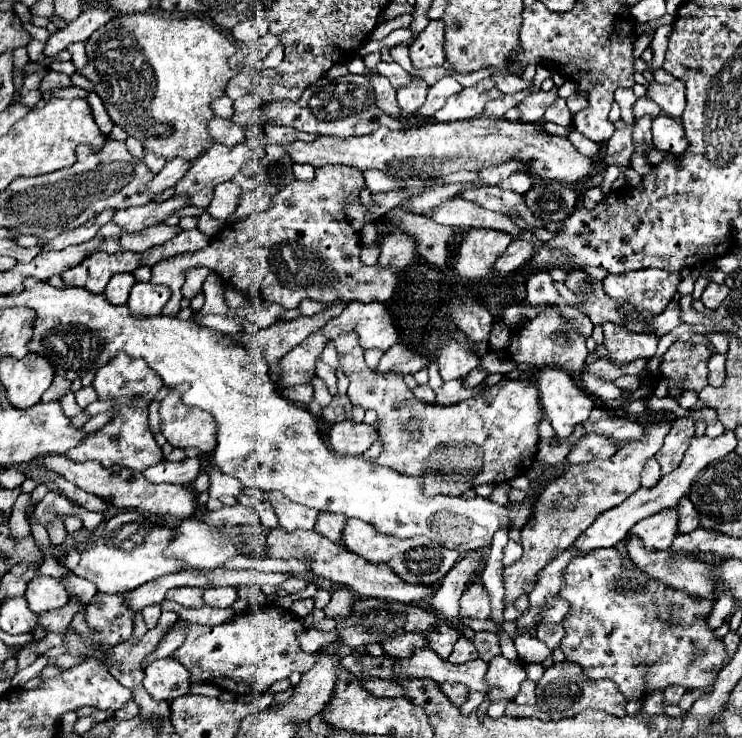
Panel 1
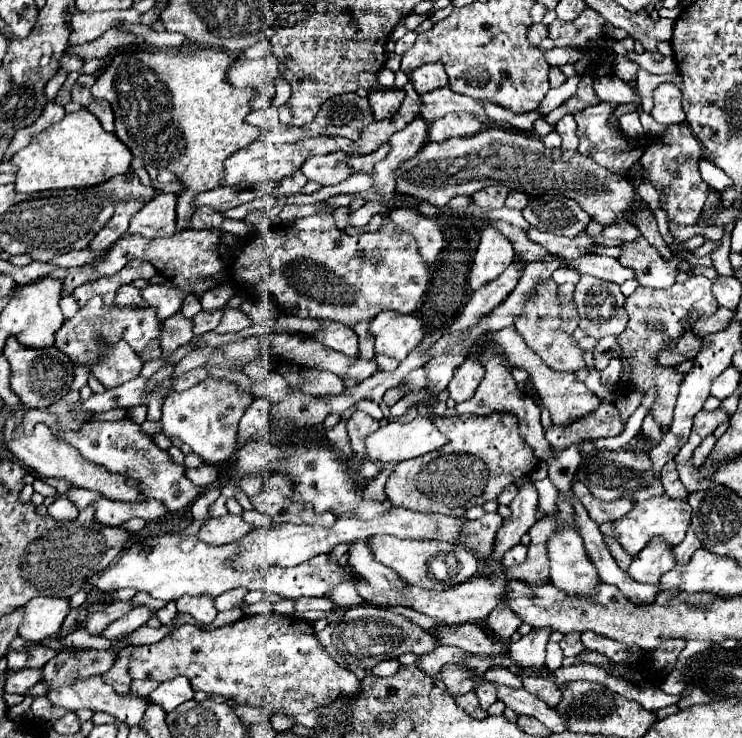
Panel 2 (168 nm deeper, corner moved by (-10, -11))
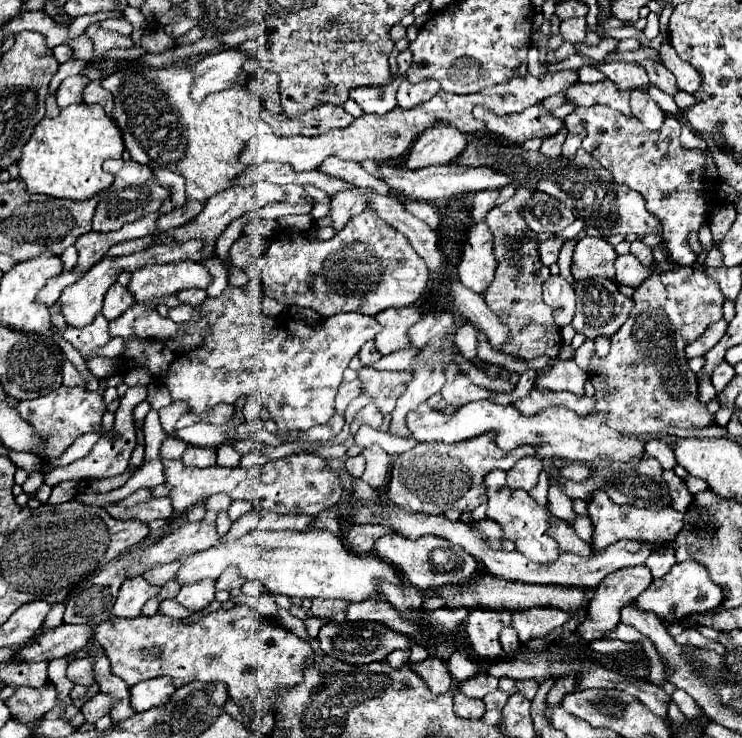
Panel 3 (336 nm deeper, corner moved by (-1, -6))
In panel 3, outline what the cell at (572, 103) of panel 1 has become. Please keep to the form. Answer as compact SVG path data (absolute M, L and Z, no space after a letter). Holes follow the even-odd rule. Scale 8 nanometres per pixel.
M611 80L597 82L597 84L583 84L575 82L565 90L567 104L571 106L593 106L593 104L609 104L609 107L632 116L630 112L629 92L617 92L617 86Z

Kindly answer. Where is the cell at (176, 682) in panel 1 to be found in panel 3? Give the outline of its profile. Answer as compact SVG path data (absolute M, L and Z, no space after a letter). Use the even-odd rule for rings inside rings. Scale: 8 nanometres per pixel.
M159 676L155 680L135 684L129 692L131 692L131 704L135 706L135 710L143 712L169 702L169 698L175 692L175 686L169 676Z

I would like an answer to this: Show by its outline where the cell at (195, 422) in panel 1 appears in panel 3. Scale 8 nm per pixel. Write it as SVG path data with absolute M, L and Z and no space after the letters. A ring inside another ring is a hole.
M229 286L219 298L207 298L201 304L201 310L205 312L203 318L179 324L181 332L177 338L165 342L139 338L127 340L127 348L123 352L125 364L149 368L155 378L162 378L173 401L187 402L189 414L199 418L213 412L219 404L237 402L237 398L243 394L263 394L265 408L281 432L309 430L317 424L327 424L327 420L335 414L333 400L339 384L343 382L343 372L347 370L349 360L361 350L365 342L379 334L379 322L375 322L373 316L351 312L323 318L323 326L309 328L285 314L277 318L263 316L259 302L259 298L247 294L243 288Z

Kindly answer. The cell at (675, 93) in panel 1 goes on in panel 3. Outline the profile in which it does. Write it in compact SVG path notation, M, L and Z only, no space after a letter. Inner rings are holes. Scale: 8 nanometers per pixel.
M631 90L631 112L635 118L643 122L647 130L659 130L667 118L667 112L663 112L649 94L641 90Z

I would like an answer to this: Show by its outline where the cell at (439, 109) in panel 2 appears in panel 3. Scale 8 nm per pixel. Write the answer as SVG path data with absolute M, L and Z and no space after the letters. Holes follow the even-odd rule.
M537 104L521 114L505 116L497 116L483 106L475 106L473 116L481 120L487 126L487 130L511 140L513 144L523 144L531 138L549 138L557 134L559 128L563 126L563 120L551 116L549 112L543 112Z

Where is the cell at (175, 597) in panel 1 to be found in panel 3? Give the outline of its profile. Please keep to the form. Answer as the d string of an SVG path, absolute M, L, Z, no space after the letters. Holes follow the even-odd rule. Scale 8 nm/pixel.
M201 580L201 582L193 582L189 586L183 586L175 600L191 612L199 612L199 610L207 608L213 602L213 598L215 598L215 582Z

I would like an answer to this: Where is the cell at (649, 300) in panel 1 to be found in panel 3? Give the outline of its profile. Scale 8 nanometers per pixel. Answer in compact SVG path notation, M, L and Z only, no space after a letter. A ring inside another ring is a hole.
M681 266L681 268L675 268L671 272L665 272L665 274L653 274L649 276L641 286L635 288L635 294L631 296L633 300L633 310L627 318L627 322L621 326L621 330L617 330L613 336L611 336L611 352L605 356L605 358L591 358L591 380L593 380L593 386L595 386L595 412L607 412L607 424L621 432L621 434L631 434L631 436L639 436L639 434L665 434L667 426L677 426L677 428L703 428L707 424L713 422L713 414L709 414L709 410L705 406L699 404L697 400L697 390L695 390L695 374L689 370L687 366L687 360L685 360L685 346L687 342L693 342L695 338L699 338L699 334L703 334L703 330L711 324L711 322L717 322L721 320L723 312L721 312L721 306L725 302L723 294L719 294L719 286L715 286L715 280L713 278L707 278L703 274L701 268L687 268L687 266Z

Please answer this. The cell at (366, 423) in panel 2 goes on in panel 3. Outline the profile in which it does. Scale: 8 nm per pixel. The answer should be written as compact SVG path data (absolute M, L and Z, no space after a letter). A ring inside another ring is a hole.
M377 444L363 448L361 456L367 460L365 472L363 472L363 480L371 486L371 488L381 488L387 484L387 472L389 472L389 454L385 450L381 450Z

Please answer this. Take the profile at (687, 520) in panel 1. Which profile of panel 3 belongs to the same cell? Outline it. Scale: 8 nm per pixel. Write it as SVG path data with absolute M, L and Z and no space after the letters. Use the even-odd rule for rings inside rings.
M665 544L657 550L651 552L651 556L647 558L647 568L651 570L653 578L663 578L663 574L667 574L671 570L671 566L675 564L675 550L671 544Z

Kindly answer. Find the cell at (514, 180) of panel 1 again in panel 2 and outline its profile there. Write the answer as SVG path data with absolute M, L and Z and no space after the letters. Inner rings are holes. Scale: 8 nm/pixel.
M510 191L508 193L508 199L504 203L506 207L510 209L524 209L528 205L528 197L524 193L518 193L518 191Z

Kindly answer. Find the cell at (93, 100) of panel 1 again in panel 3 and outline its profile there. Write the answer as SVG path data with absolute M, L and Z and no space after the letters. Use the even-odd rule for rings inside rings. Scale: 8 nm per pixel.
M91 80L83 88L83 102L87 102L87 104L99 104L105 110L105 114L111 114L111 110L113 110L111 94L107 94L107 90L103 90L99 86L99 80Z

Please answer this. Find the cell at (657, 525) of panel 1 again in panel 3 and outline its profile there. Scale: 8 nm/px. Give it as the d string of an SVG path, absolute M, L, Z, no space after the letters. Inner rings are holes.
M645 564L641 566L631 566L631 568L621 568L609 576L603 578L601 586L595 588L595 596L589 602L589 620L583 622L577 630L577 636L583 638L585 642L593 642L599 638L605 638L611 630L615 630L615 626L619 624L619 610L627 604L633 602L649 584L653 582L651 570L647 570Z

